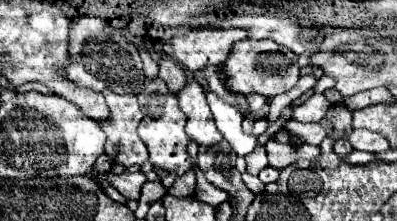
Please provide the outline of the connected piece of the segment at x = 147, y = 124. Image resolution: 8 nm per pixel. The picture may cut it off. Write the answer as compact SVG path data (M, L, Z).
M147 78L143 92L137 96L141 104L141 112L147 114L139 124L139 136L149 150L151 164L161 172L177 172L179 176L191 170L196 164L187 154L189 138L185 134L185 114L179 110L177 96L169 92L167 84L161 78Z

